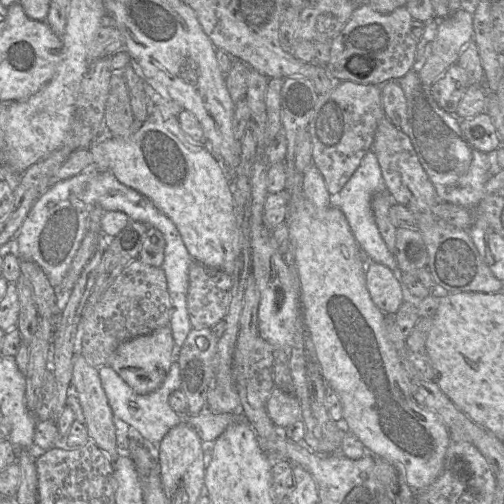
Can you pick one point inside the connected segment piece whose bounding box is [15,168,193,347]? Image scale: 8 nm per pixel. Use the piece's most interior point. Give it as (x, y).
(51, 234)

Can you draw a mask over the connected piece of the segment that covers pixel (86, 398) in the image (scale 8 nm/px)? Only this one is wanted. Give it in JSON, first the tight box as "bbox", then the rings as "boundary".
{"bbox":[71,355,120,463],"boundary":[[[82,355],[74,356],[71,385],[77,392],[77,398],[85,418],[84,424],[87,427],[90,440],[93,441],[113,463],[119,456],[117,439],[120,424],[115,419],[108,403],[100,381],[99,368],[89,365]]]}

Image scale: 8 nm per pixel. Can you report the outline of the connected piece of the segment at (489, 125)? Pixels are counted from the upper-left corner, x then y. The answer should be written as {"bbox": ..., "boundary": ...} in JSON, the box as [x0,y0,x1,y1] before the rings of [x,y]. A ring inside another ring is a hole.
{"bbox":[460,112,502,153],"boundary":[[[487,112],[460,119],[460,128],[466,140],[481,152],[495,153],[495,150],[502,145],[499,134]]]}

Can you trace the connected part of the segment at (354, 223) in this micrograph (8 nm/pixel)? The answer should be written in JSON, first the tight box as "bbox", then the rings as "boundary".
{"bbox":[333,150,399,275],"boundary":[[[370,150],[363,156],[359,166],[340,192],[337,195],[333,195],[333,197],[335,198],[335,205],[343,212],[358,246],[369,258],[369,262],[383,264],[399,275],[395,255],[393,251],[388,249],[380,235],[371,208],[373,196],[384,191],[386,191],[386,186],[378,159],[373,150]]]}

